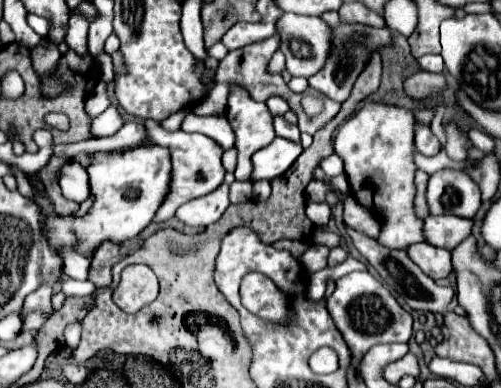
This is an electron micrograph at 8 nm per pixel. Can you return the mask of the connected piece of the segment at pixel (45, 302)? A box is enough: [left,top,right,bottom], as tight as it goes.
[21,285,55,321]

